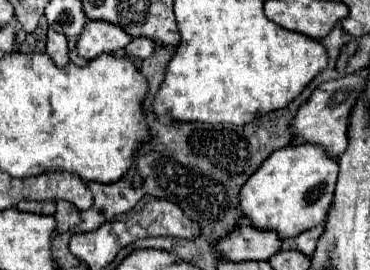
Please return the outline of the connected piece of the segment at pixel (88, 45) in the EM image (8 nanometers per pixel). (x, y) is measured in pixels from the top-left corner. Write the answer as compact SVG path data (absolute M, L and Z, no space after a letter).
M88 21L84 31L78 37L76 53L86 59L94 59L102 53L112 53L116 49L124 49L132 37L124 33L120 27L110 25L106 21Z

